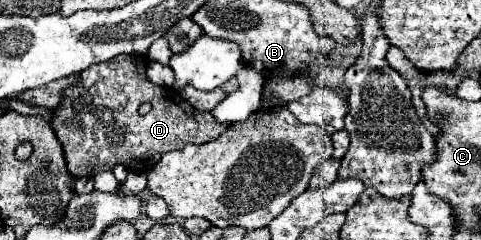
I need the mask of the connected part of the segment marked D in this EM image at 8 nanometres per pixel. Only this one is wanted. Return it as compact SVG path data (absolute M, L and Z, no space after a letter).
M117 55L111 61L91 65L81 71L81 81L77 87L71 87L63 93L63 101L53 111L53 131L63 145L63 153L67 159L67 169L75 177L93 177L101 171L109 171L115 165L125 165L129 171L147 173L163 153L183 149L189 143L203 145L207 141L217 139L227 125L215 121L215 117L207 111L197 111L189 103L185 103L175 89L159 87L149 83L145 75L145 57L141 55Z

